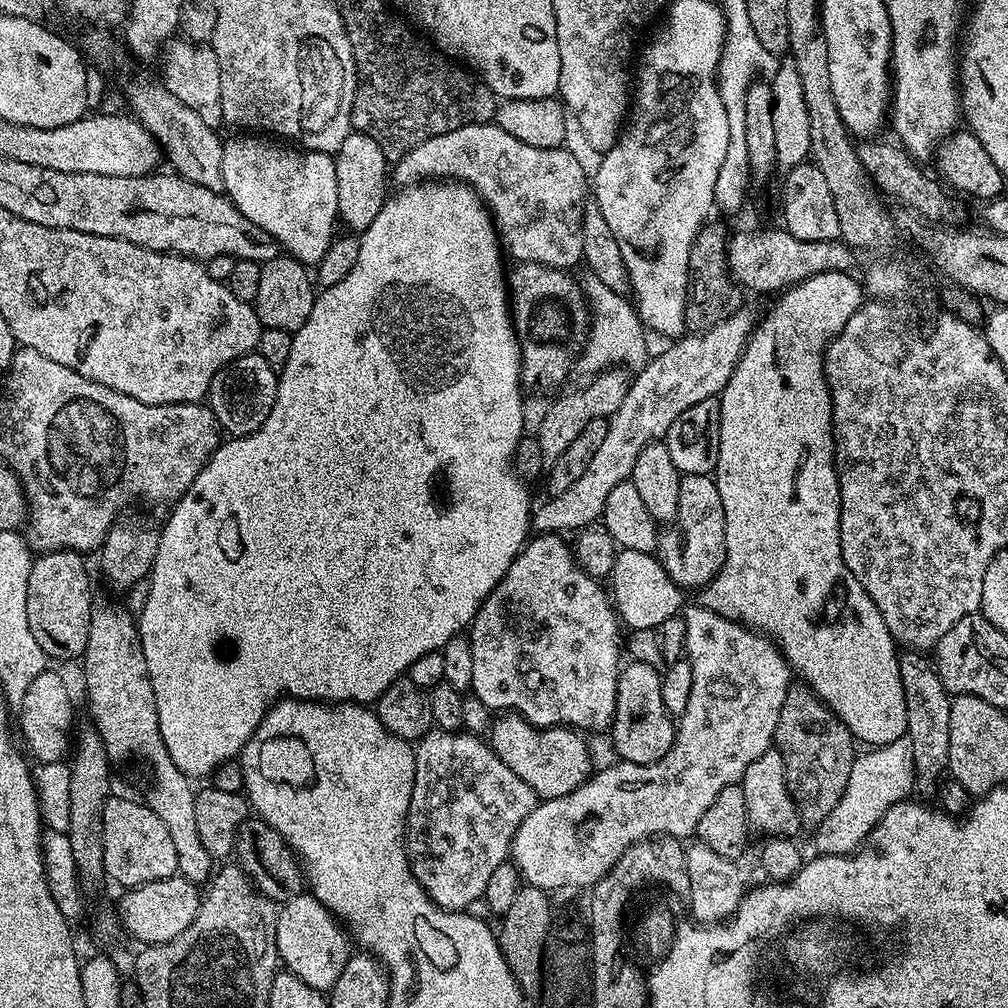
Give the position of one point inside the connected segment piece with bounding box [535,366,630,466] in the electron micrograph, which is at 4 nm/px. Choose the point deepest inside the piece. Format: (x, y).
(599, 399)

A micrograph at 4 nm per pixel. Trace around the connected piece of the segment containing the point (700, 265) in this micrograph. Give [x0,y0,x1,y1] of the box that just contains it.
[684,219,741,333]

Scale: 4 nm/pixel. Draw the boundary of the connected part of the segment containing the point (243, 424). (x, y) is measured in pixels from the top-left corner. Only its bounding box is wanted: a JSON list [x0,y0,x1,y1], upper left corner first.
[206,351,277,437]

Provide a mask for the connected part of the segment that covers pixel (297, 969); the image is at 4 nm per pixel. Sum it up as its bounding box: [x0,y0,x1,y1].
[276,895,350,993]

